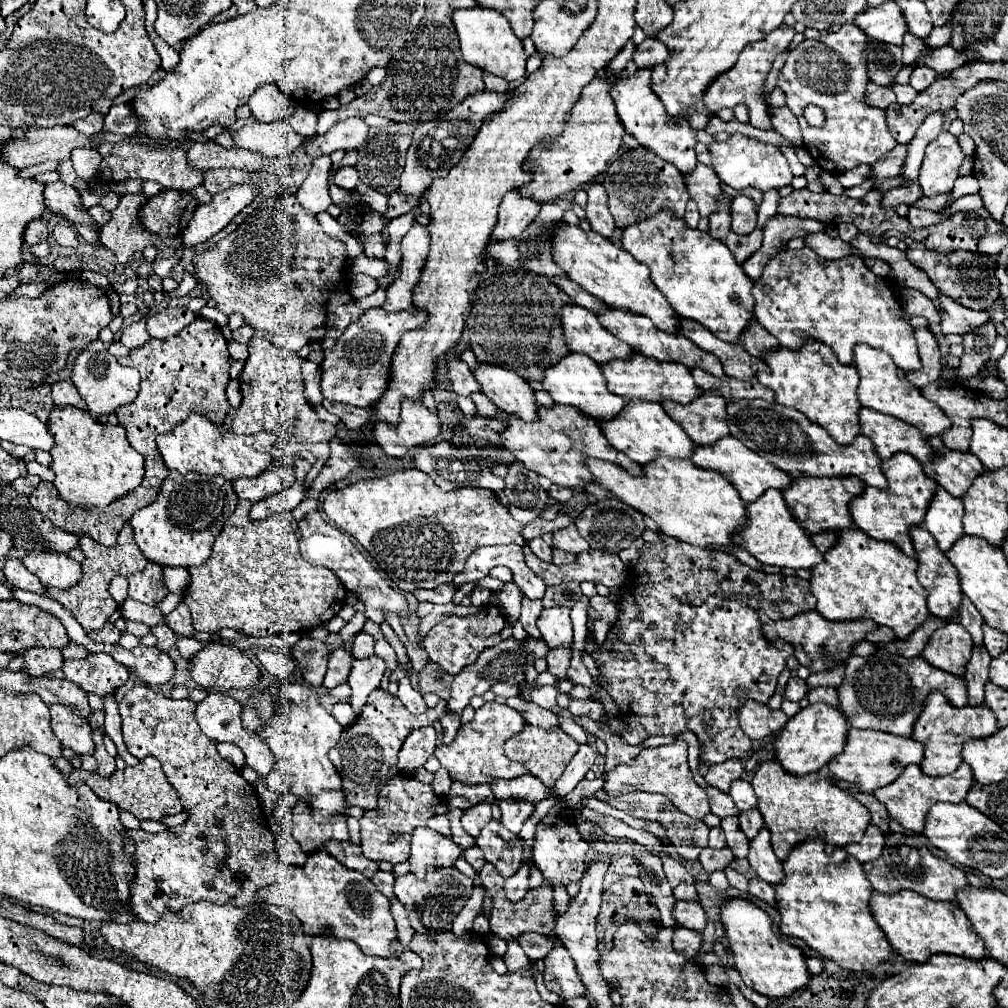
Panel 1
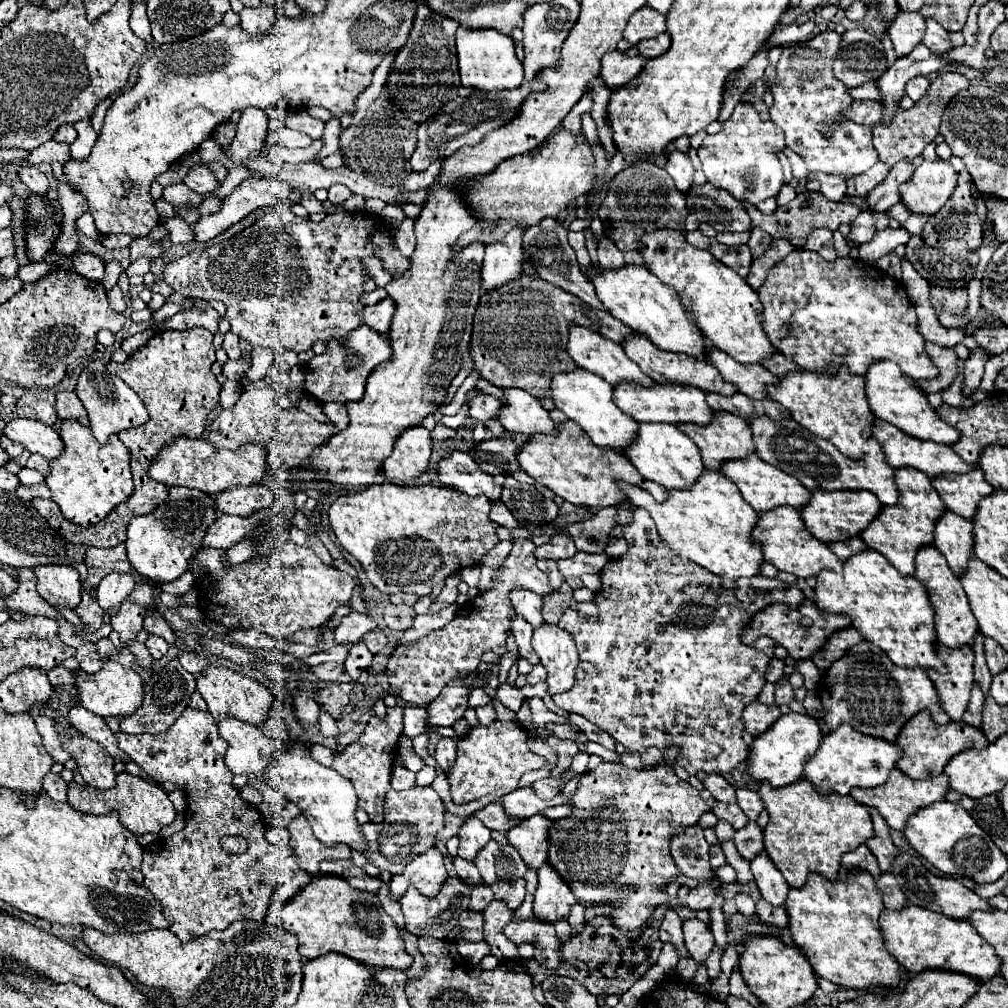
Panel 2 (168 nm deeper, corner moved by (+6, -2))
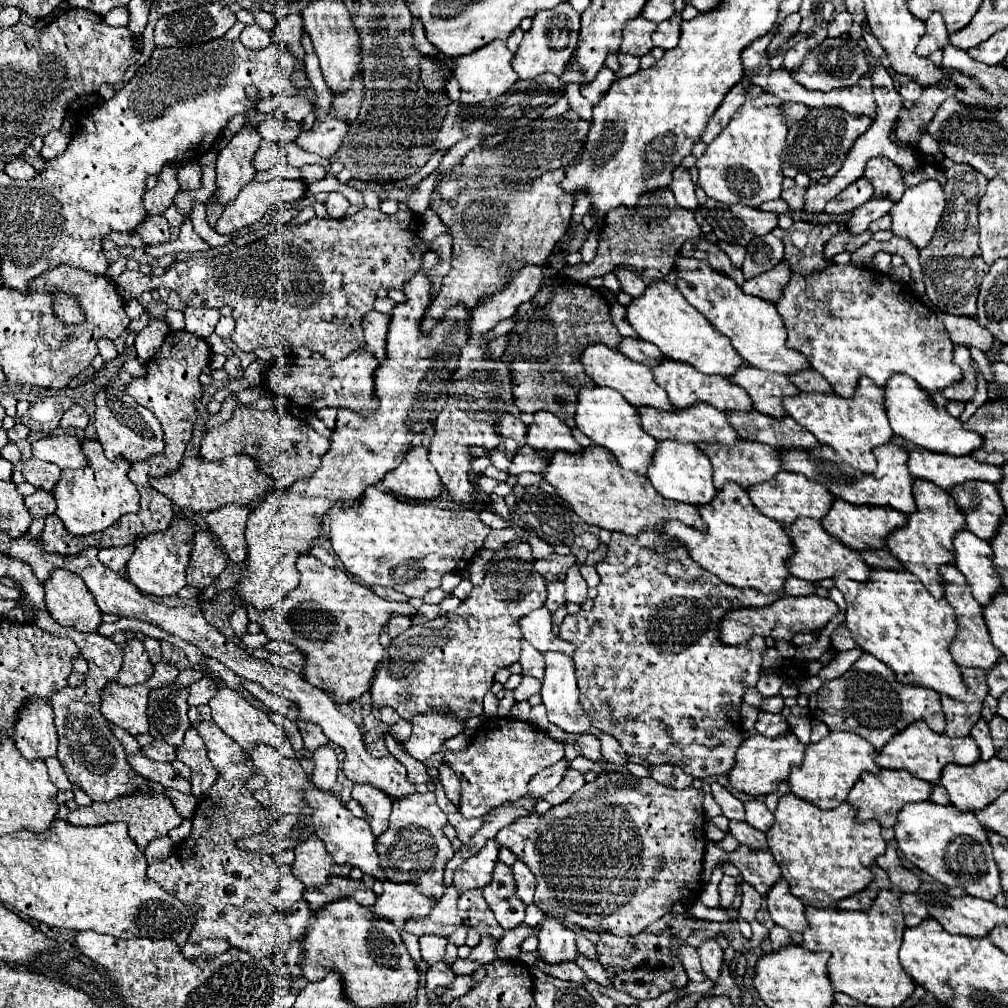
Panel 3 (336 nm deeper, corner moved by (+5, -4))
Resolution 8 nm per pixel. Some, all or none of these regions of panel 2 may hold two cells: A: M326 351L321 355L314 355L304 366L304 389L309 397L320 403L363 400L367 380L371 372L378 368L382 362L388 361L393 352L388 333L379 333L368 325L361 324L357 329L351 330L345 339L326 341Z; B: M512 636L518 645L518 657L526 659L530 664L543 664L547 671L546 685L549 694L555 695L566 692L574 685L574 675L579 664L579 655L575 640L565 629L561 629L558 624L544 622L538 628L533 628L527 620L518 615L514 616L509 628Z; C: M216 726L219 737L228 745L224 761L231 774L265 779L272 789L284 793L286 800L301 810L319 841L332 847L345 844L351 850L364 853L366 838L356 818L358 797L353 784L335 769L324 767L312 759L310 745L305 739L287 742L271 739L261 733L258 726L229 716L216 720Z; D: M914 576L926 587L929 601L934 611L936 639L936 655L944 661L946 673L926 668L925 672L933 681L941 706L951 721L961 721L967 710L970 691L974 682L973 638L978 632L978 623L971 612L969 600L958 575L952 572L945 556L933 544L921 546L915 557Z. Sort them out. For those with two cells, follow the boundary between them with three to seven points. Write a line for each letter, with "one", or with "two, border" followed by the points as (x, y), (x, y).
A: one
B: two, border (534, 628), (531, 631), (531, 646), (540, 661)
C: two, border (284, 742), (284, 747), (266, 765), (263, 772), (264, 778)
D: two, border (938, 642), (947, 647), (959, 646), (965, 643), (971, 646)

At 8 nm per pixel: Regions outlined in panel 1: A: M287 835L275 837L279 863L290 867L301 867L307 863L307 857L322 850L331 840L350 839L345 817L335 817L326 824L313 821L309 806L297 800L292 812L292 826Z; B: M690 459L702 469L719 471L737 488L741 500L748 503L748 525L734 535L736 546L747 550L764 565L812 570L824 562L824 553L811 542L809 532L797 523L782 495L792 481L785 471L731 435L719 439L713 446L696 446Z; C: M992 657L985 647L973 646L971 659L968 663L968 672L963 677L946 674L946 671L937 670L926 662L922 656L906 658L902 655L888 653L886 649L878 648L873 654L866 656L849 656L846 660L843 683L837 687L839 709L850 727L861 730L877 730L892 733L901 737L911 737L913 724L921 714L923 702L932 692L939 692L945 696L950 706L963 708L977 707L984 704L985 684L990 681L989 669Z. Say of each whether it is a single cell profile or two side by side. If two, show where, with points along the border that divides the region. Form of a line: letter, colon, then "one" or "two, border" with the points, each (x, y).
A: two, border (290, 830), (292, 836), (307, 856)
B: two, border (781, 492), (776, 488), (769, 488), (759, 498), (748, 504)
C: two, border (963, 677), (966, 691), (967, 705)

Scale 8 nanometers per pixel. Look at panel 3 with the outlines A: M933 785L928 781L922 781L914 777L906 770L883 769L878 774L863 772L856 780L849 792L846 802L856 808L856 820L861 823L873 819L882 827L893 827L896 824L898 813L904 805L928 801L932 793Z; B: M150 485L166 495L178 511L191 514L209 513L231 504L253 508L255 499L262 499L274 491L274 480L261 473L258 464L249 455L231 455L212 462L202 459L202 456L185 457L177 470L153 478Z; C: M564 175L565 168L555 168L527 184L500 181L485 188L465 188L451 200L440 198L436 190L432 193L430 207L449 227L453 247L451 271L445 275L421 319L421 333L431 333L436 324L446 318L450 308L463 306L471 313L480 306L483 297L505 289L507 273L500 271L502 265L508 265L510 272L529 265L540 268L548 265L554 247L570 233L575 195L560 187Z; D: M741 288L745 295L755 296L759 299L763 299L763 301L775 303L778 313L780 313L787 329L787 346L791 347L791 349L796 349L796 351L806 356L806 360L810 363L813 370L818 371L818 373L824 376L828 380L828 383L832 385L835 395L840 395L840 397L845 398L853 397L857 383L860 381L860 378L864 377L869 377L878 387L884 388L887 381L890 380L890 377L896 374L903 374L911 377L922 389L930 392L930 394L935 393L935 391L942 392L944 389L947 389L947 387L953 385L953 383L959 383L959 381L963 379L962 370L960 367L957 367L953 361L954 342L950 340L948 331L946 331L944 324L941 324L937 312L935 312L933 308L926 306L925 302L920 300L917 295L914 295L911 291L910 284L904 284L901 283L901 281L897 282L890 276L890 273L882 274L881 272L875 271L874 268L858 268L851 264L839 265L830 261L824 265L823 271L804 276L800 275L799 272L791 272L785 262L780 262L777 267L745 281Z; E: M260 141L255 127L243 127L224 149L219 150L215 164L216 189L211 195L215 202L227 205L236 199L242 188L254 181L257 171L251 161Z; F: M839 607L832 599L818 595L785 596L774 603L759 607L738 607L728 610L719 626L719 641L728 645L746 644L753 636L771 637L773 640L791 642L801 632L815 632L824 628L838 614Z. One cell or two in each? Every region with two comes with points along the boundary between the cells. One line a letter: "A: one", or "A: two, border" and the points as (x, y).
A: one
B: one
C: one
D: two, border (791, 272), (788, 282), (775, 304)
E: one
F: one

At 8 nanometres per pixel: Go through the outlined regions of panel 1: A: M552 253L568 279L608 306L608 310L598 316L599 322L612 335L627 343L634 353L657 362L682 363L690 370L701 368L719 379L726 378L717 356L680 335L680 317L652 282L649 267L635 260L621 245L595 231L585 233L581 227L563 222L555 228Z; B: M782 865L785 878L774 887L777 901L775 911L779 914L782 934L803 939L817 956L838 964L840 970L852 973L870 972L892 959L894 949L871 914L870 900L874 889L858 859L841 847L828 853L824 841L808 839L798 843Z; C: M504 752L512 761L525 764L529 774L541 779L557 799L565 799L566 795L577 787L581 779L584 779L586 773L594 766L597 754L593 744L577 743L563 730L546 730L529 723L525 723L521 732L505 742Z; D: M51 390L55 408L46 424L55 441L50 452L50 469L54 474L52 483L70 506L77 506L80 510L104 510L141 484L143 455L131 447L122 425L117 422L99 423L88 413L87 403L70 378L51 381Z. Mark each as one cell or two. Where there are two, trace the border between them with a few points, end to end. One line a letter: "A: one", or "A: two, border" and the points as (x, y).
A: two, border (608, 308), (642, 314), (658, 328), (679, 334)
B: one
C: two, border (580, 744), (562, 773), (555, 780), (553, 794)
D: two, border (55, 406), (71, 405), (87, 411)

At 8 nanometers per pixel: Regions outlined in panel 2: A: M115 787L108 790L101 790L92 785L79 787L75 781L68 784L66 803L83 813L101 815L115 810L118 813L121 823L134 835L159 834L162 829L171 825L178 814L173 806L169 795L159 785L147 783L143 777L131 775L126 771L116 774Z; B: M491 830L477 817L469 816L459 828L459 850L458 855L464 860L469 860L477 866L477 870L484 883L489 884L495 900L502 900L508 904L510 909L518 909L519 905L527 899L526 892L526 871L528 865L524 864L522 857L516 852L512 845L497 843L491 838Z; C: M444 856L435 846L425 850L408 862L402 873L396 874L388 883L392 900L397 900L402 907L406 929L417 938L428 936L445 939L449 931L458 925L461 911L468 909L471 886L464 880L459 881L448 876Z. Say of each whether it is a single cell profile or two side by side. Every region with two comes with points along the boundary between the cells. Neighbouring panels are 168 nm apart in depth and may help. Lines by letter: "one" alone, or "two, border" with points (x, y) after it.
A: one
B: two, border (491, 839), (477, 852), (472, 861)
C: two, border (448, 876), (441, 884), (436, 895), (426, 896), (411, 884), (398, 901)

